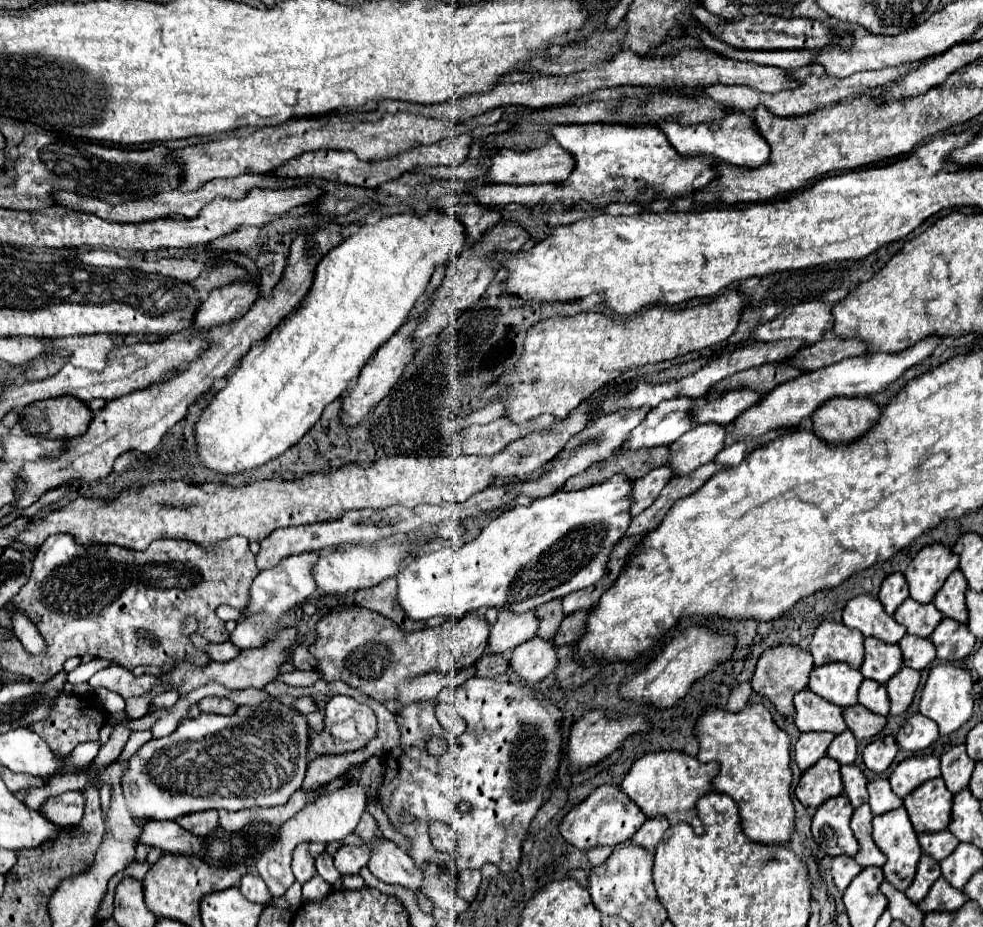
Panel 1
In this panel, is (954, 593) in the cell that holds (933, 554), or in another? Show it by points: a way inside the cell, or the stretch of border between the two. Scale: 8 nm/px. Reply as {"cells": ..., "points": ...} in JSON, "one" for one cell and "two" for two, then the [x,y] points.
{"cells":"two","points":[[933,603],[936,593],[942,588],[950,573],[959,568]]}

